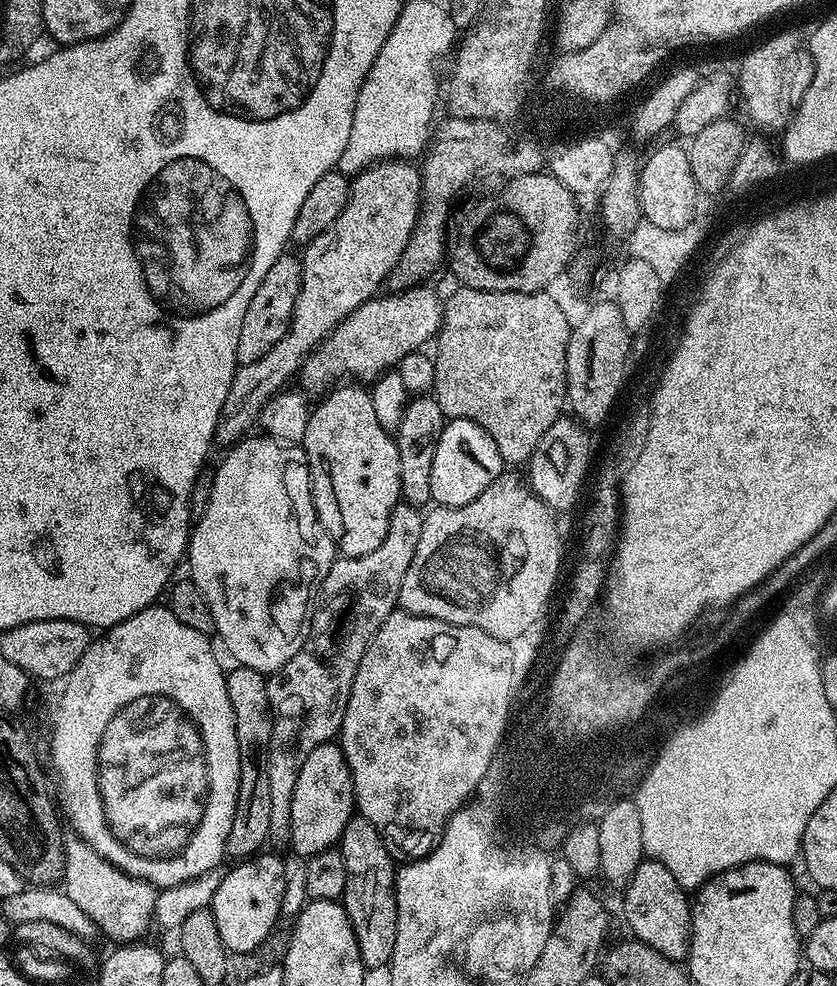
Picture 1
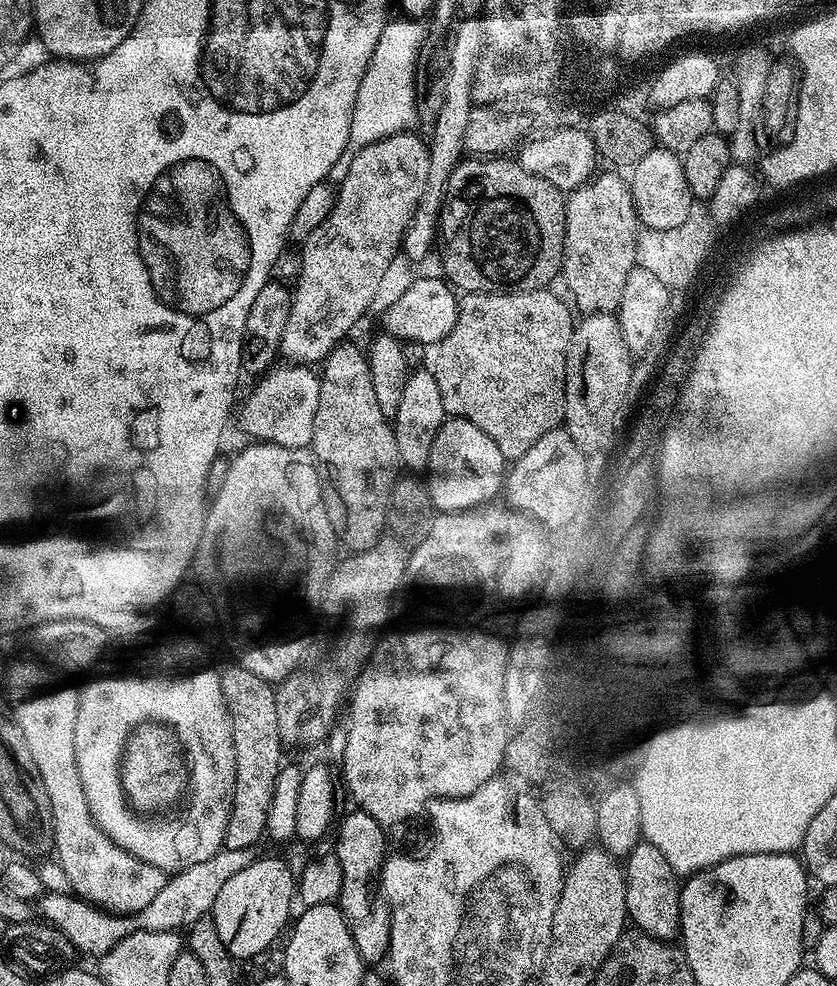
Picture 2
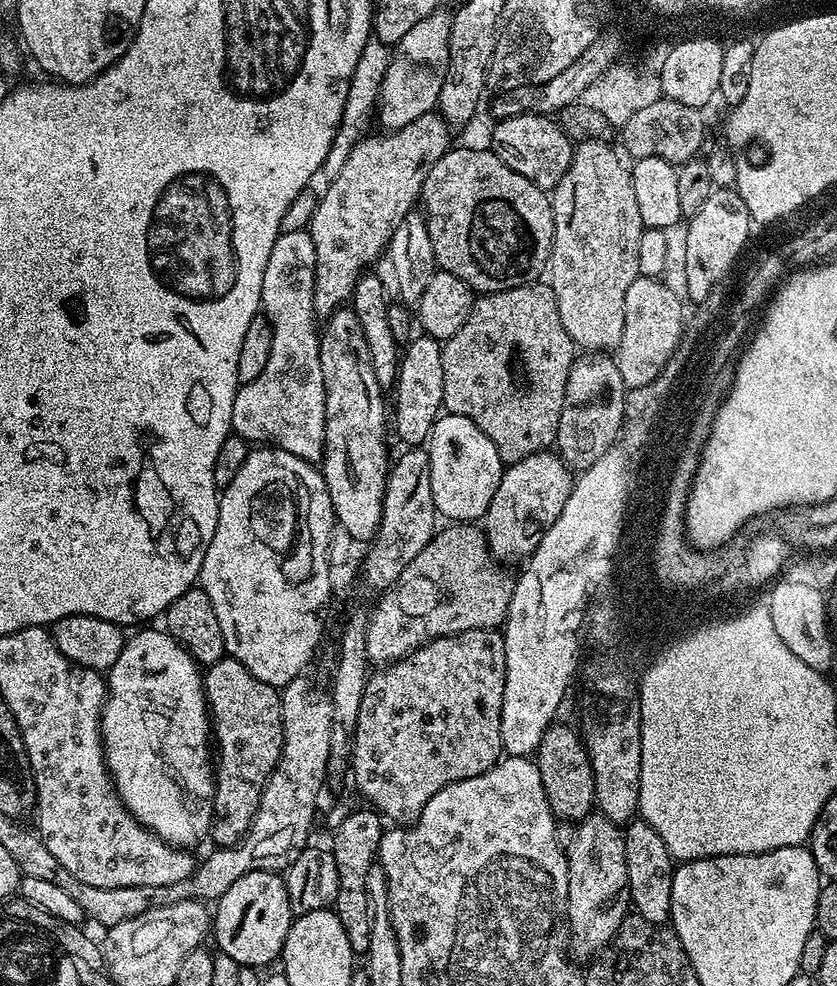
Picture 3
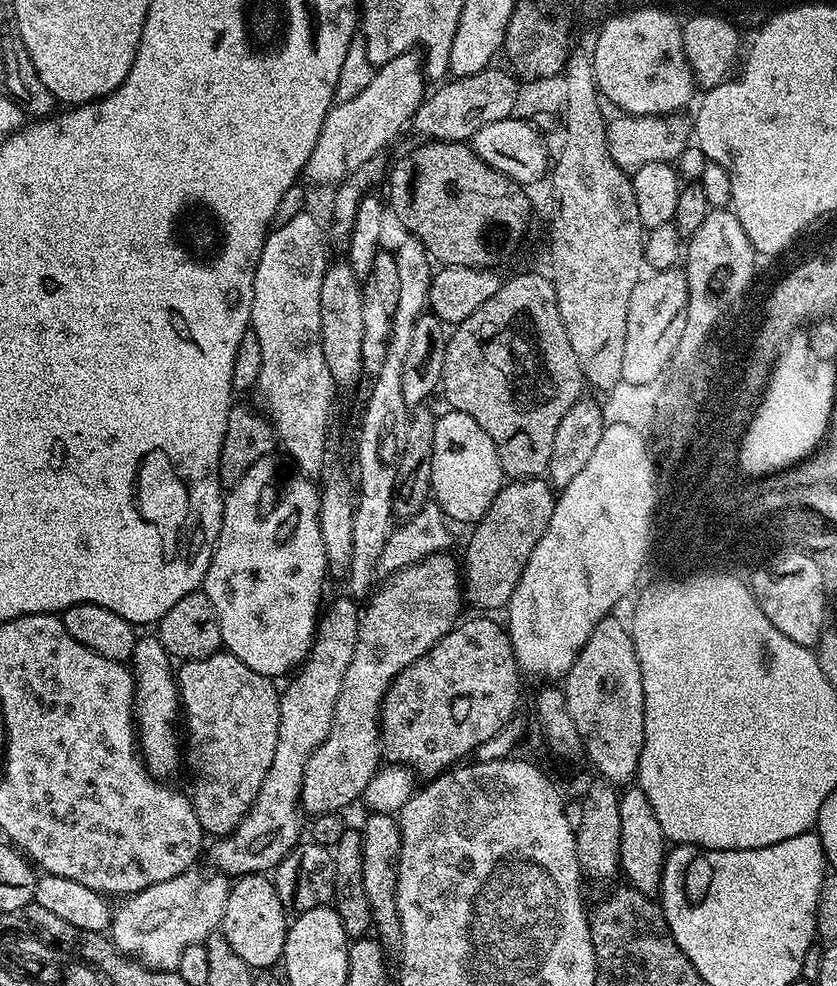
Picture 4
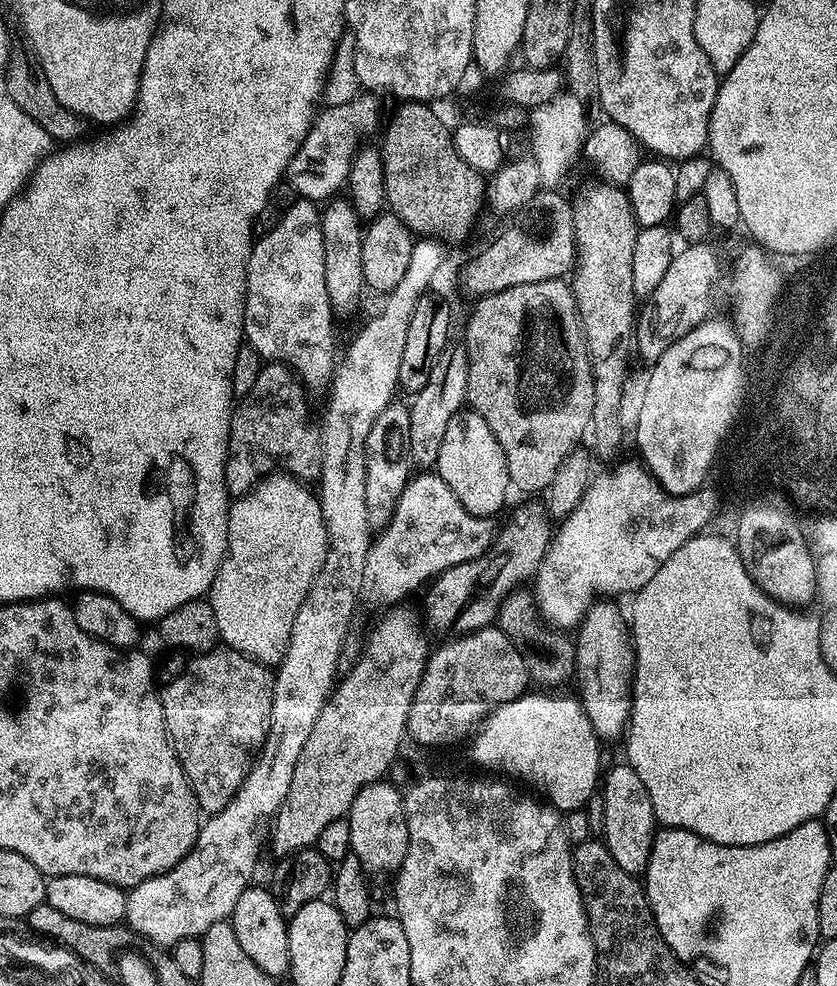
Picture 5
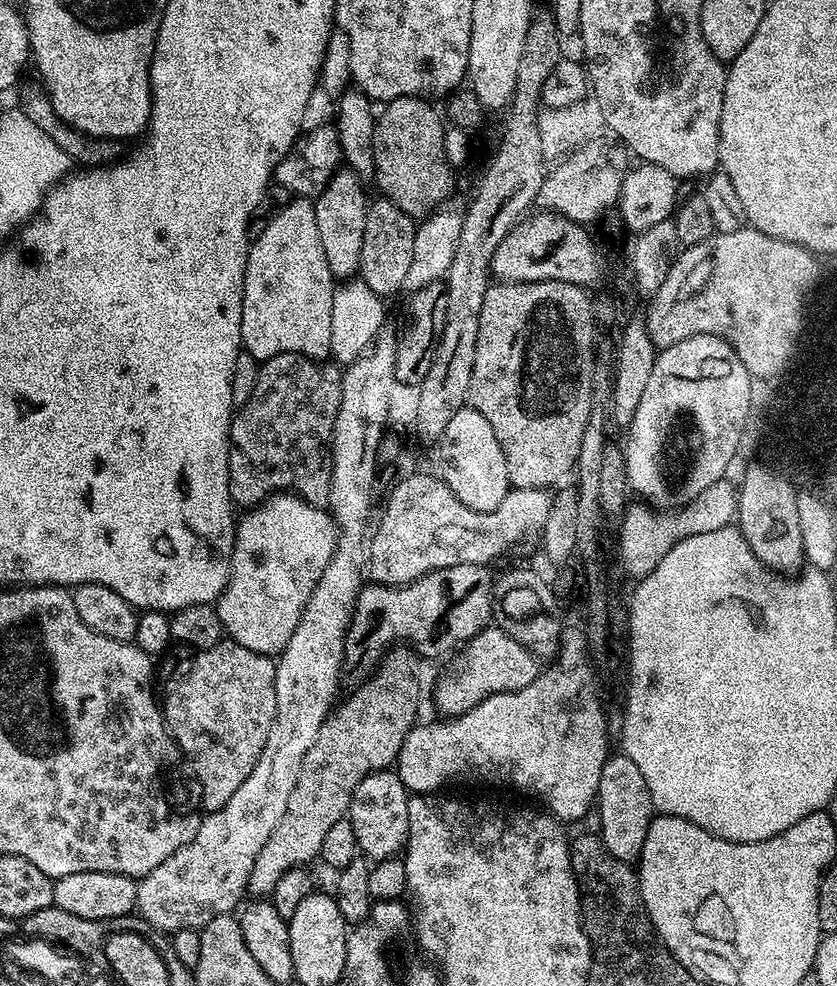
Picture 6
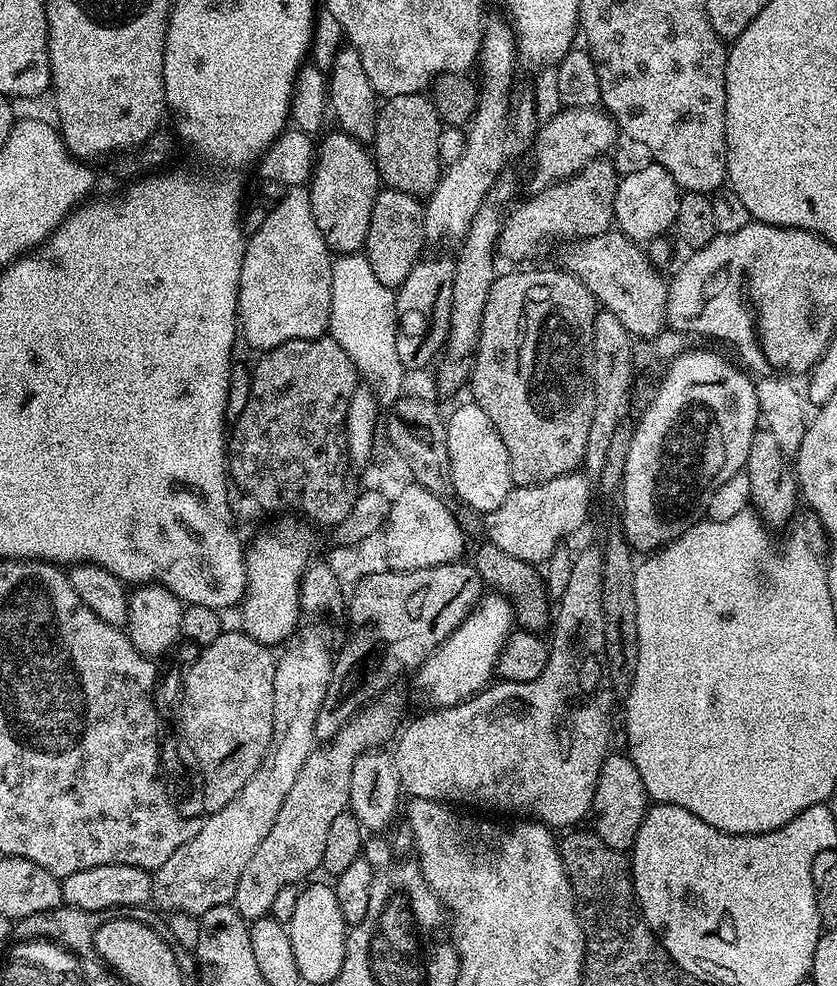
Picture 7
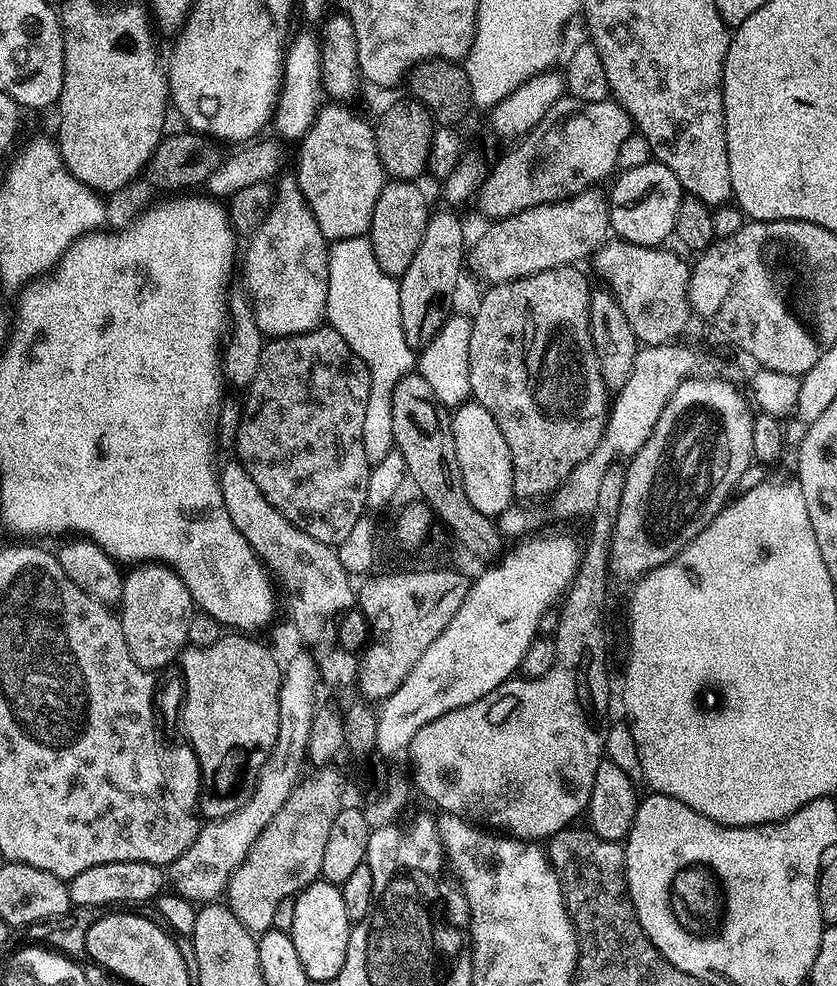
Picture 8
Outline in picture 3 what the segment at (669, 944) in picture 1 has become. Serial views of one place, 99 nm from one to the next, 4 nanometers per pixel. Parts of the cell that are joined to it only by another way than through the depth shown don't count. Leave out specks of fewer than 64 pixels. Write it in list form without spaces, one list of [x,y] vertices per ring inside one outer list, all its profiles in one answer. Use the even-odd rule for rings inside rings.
[[[636,818],[623,829],[626,854],[626,878],[628,894],[635,915],[646,918],[646,922],[668,924],[670,920],[670,886],[674,861],[666,842],[658,835],[658,830],[644,820]]]

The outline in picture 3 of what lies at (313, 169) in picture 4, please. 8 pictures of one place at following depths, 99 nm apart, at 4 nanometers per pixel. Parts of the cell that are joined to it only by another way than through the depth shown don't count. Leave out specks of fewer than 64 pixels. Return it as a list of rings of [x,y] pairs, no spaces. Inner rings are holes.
[[[441,6],[435,12],[426,14],[422,22],[414,22],[414,26],[410,26],[410,30],[406,30],[406,34],[402,34],[400,41],[391,49],[380,97],[376,99],[375,115],[378,124],[380,120],[381,129],[405,127],[439,105],[442,82],[446,78],[452,25],[452,12],[446,8]]]

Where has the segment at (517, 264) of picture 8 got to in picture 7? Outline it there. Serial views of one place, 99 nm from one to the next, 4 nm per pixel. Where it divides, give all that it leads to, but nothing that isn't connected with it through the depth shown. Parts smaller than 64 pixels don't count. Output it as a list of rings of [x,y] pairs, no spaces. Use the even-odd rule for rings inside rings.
[[[601,158],[591,160],[581,172],[576,172],[568,179],[560,180],[557,184],[552,184],[549,188],[535,193],[531,197],[533,200],[520,205],[517,203],[504,217],[498,243],[499,255],[503,259],[505,256],[508,260],[524,260],[527,256],[534,255],[539,250],[540,244],[546,243],[547,240],[556,240],[561,236],[564,242],[575,242],[609,231],[614,224],[614,198],[617,183],[618,175],[616,176],[615,166],[608,161],[608,158]]]

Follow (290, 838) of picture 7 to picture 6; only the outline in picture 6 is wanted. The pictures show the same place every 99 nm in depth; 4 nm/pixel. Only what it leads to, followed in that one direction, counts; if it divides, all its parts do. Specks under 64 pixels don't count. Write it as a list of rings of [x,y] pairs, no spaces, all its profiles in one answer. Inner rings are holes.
[[[411,646],[393,647],[383,653],[371,675],[360,682],[365,684],[358,685],[328,713],[322,730],[318,730],[318,738],[314,738],[314,746],[302,758],[302,770],[286,802],[286,814],[282,814],[278,826],[266,838],[266,846],[262,846],[262,854],[258,854],[254,870],[250,870],[248,892],[253,897],[267,897],[286,870],[307,865],[307,860],[315,861],[330,826],[347,817],[358,784],[373,772],[395,765],[402,742],[417,727],[416,715],[420,712],[424,688],[436,687],[437,673],[428,672],[428,664]]]

